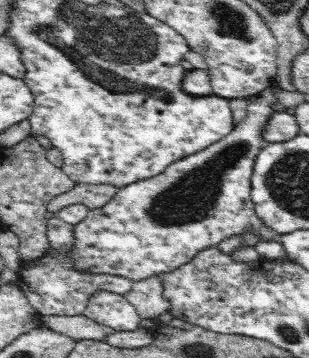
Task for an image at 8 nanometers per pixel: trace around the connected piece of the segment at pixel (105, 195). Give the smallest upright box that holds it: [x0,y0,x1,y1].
[47,185,117,212]

